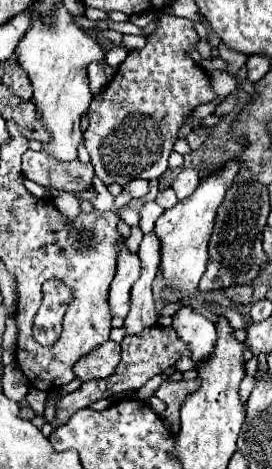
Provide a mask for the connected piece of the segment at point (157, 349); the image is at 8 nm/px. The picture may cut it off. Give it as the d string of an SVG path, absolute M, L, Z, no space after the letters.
M150 326L150 328L144 328L144 332L140 336L126 336L122 340L122 360L116 366L116 372L112 376L102 378L102 380L88 380L82 384L80 390L56 400L54 428L68 422L76 410L88 408L92 402L96 402L100 398L110 398L112 394L118 394L118 392L134 392L134 390L142 388L146 380L150 380L152 376L160 374L162 370L174 366L178 358L188 356L188 354L190 354L188 346L184 344L184 340L180 340L176 336L176 330L172 326L168 326L168 328L166 326Z

